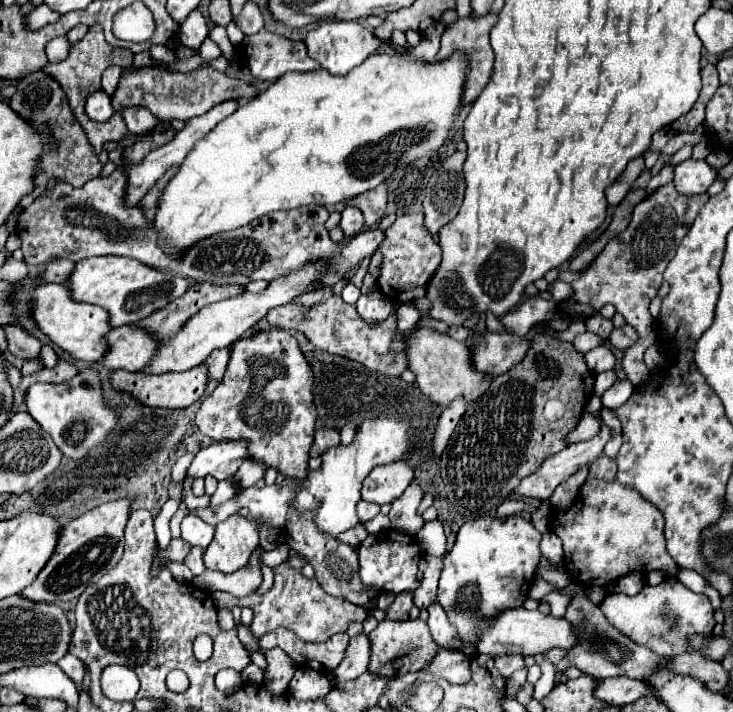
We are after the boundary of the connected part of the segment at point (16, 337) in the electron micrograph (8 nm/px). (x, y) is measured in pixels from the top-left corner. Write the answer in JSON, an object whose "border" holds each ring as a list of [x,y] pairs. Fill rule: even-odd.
{"border":[[[4,326],[6,340],[8,340],[8,350],[20,358],[34,358],[40,354],[40,340],[34,338],[30,332],[26,332],[22,326]]]}

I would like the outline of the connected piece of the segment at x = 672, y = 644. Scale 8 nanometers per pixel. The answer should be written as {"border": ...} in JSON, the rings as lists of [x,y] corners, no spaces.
{"border":[[[666,578],[658,586],[644,586],[636,596],[626,596],[622,592],[608,594],[602,600],[600,610],[614,628],[630,636],[634,642],[646,644],[660,656],[676,656],[686,652],[688,634],[710,634],[716,624],[712,618],[714,608],[710,604],[710,598],[688,590],[676,578]]]}

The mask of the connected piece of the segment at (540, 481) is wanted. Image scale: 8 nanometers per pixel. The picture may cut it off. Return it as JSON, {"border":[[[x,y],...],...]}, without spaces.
{"border":[[[602,424],[602,430],[598,436],[594,436],[586,442],[570,444],[560,454],[550,456],[534,474],[526,476],[514,492],[520,496],[528,496],[528,498],[548,500],[552,496],[554,488],[560,486],[564,480],[568,480],[570,476],[574,476],[576,470],[580,470],[582,466],[594,464],[600,458],[606,442],[612,436],[614,436],[614,432]]]}

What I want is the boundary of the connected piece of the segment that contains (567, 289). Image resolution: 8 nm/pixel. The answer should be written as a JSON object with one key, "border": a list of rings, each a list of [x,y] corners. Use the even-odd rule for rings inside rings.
{"border":[[[556,280],[550,292],[552,292],[552,296],[554,296],[556,302],[564,302],[564,300],[570,298],[570,294],[572,294],[572,284],[562,282],[562,280]]]}

